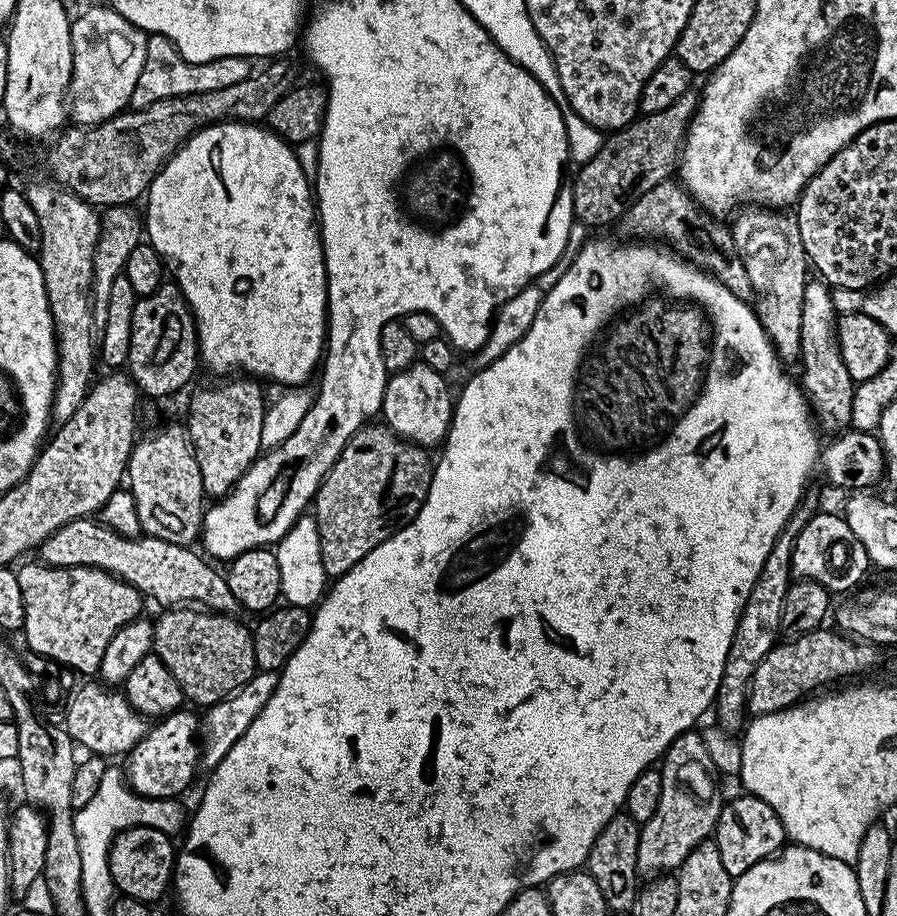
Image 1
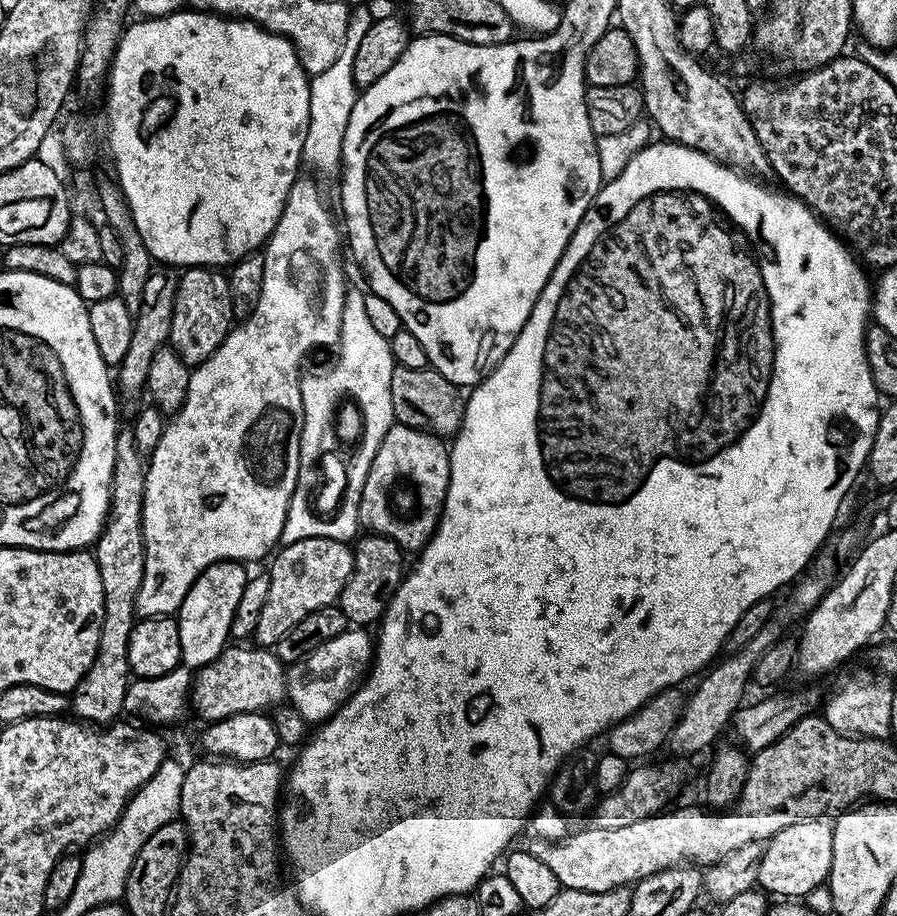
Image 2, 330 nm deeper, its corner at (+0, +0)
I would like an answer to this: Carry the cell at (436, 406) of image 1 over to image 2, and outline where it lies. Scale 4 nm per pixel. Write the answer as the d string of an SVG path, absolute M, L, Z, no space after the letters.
M393 423L382 438L377 453L374 454L373 464L370 466L369 473L366 474L365 485L362 486L361 525L369 533L390 538L405 553L419 553L420 549L428 543L428 539L436 533L436 527L444 509L450 482L449 451L449 445L441 437L434 436L430 432L423 432L420 428Z

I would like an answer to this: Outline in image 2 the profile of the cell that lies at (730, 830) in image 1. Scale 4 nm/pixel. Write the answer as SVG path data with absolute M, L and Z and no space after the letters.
M827 819L794 822L766 841L756 883L772 898L806 898L827 881L833 858L834 834Z

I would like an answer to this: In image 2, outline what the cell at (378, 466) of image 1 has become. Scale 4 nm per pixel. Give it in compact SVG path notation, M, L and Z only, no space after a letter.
M364 534L355 541L352 554L352 573L338 601L342 614L346 614L349 625L369 626L383 620L388 601L398 590L406 575L405 553L390 538L375 534Z

